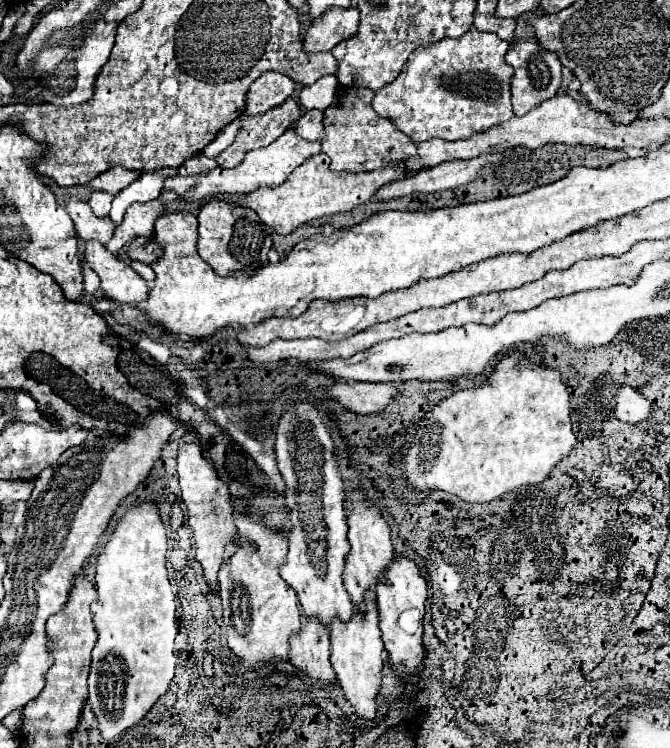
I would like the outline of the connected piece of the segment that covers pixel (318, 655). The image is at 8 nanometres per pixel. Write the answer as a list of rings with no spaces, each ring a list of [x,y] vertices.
[[[303,616],[299,632],[289,638],[289,660],[319,682],[335,680],[329,662],[329,630],[313,616]]]

